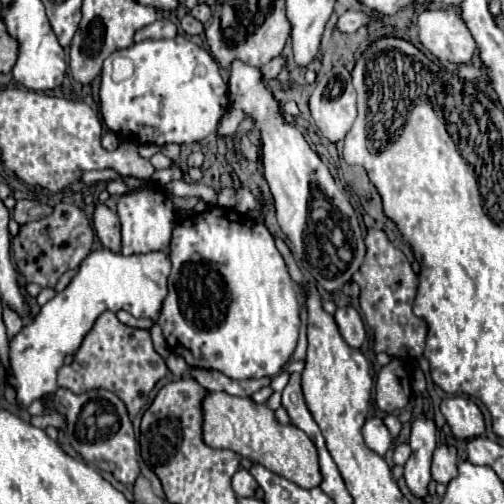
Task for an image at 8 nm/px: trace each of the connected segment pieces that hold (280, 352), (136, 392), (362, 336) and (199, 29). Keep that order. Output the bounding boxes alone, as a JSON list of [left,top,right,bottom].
[[156,206,300,380],[58,312,166,418],[336,306,367,348],[180,14,204,34]]

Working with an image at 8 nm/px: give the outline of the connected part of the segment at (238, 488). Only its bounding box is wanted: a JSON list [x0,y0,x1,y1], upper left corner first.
[232,468,258,498]

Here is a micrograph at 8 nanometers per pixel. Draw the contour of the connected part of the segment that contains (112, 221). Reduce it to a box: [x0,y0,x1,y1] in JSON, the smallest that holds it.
[94,204,120,252]

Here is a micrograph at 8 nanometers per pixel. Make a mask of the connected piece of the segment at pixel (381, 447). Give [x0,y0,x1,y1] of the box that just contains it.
[362,418,392,456]

